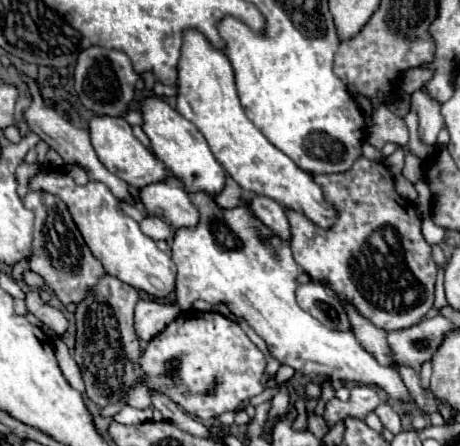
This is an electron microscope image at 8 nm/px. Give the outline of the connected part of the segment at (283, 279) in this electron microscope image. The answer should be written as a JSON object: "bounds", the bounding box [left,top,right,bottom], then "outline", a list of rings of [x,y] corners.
{"bounds":[172,191,410,401],"outline":[[[188,191],[188,197],[200,215],[200,221],[194,227],[178,227],[172,241],[172,261],[178,267],[176,303],[182,311],[188,311],[196,299],[208,301],[210,305],[224,303],[236,317],[242,317],[264,339],[272,357],[276,357],[282,365],[290,365],[292,369],[302,371],[310,377],[378,385],[390,397],[410,401],[408,391],[398,377],[398,371],[394,371],[392,367],[382,367],[370,353],[366,353],[358,345],[352,331],[330,331],[328,327],[322,327],[322,323],[318,323],[318,319],[314,319],[310,313],[298,307],[296,289],[300,285],[298,275],[302,273],[302,267],[298,267],[298,263],[294,261],[288,241],[284,241],[280,235],[274,235],[274,231],[270,231],[270,227],[266,227],[246,205],[220,209],[216,203],[216,195],[206,191]]]}

